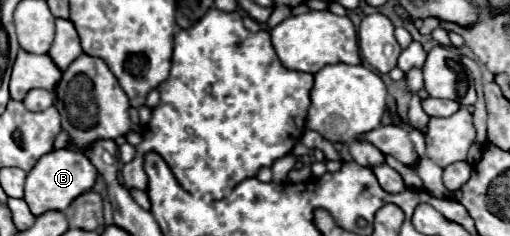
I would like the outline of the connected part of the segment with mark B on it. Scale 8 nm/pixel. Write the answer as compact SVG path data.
M52 150L44 154L36 166L26 176L26 188L24 188L24 200L28 202L34 216L40 216L50 210L66 210L70 202L92 190L94 182L98 178L96 168L88 162L88 158L82 152L76 150Z

